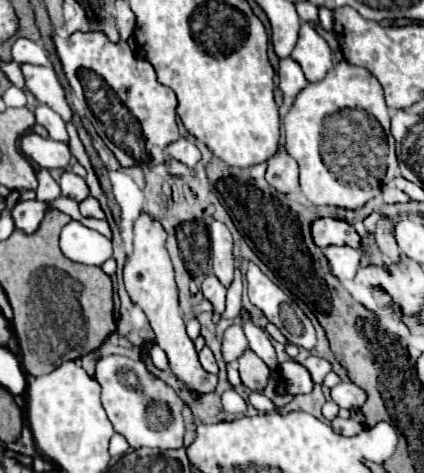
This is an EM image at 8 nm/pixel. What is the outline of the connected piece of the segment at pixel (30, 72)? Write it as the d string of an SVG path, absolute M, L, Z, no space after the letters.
M22 65L22 73L26 79L26 89L38 99L40 105L54 109L66 123L74 121L74 113L66 101L64 87L60 85L56 71L52 67Z

